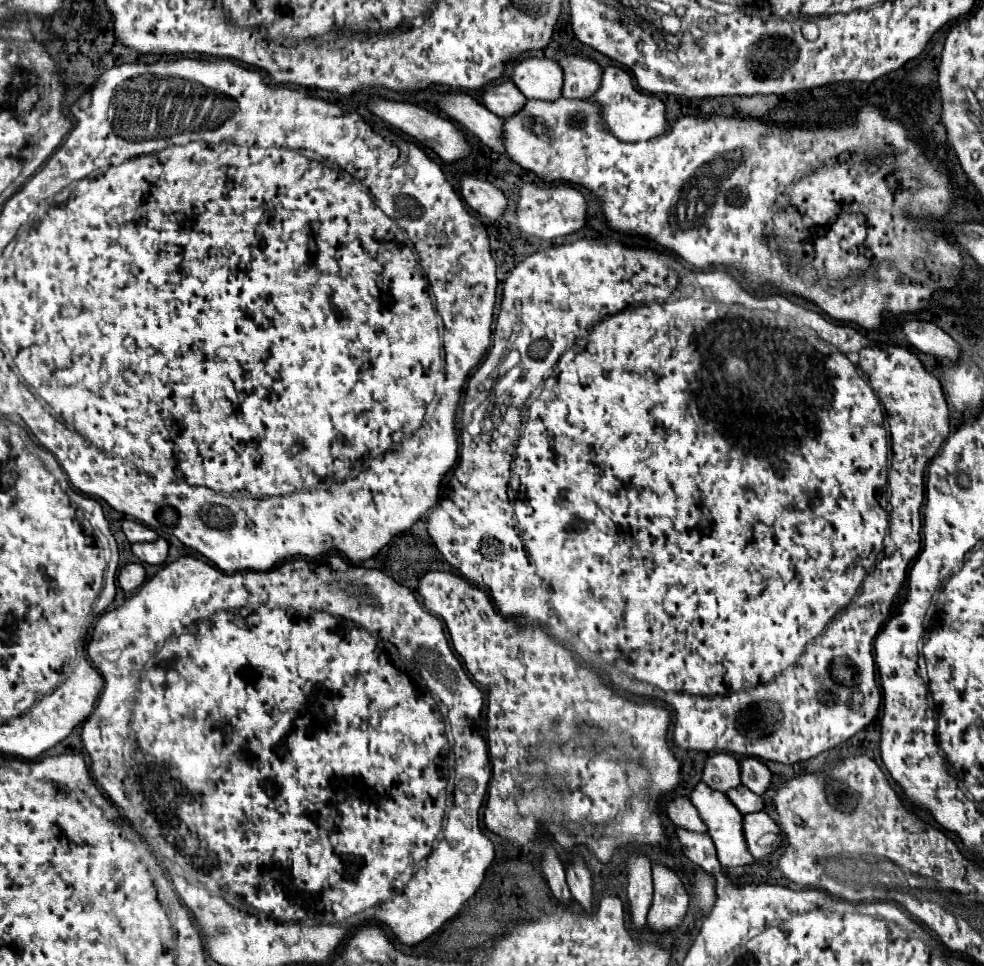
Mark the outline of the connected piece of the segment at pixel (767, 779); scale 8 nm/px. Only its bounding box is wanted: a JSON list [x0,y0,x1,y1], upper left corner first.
[740,758,772,794]

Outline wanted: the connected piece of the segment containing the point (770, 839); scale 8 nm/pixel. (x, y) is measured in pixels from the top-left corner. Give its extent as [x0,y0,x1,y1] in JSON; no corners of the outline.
[744,812,782,860]

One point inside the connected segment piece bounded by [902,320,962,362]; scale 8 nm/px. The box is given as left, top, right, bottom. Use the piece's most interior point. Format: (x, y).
(927, 337)

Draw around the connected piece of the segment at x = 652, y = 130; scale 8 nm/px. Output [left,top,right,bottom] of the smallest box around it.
[590,66,668,142]

